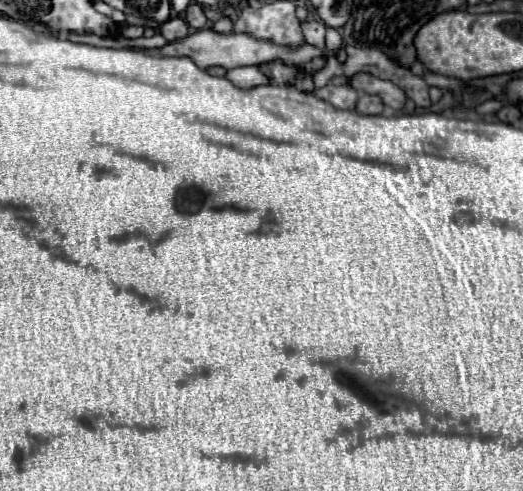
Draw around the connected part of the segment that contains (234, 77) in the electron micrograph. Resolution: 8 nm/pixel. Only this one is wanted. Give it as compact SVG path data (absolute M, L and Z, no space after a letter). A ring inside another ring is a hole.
M235 67L227 71L227 79L239 89L251 89L259 85L267 85L269 79L257 67Z

